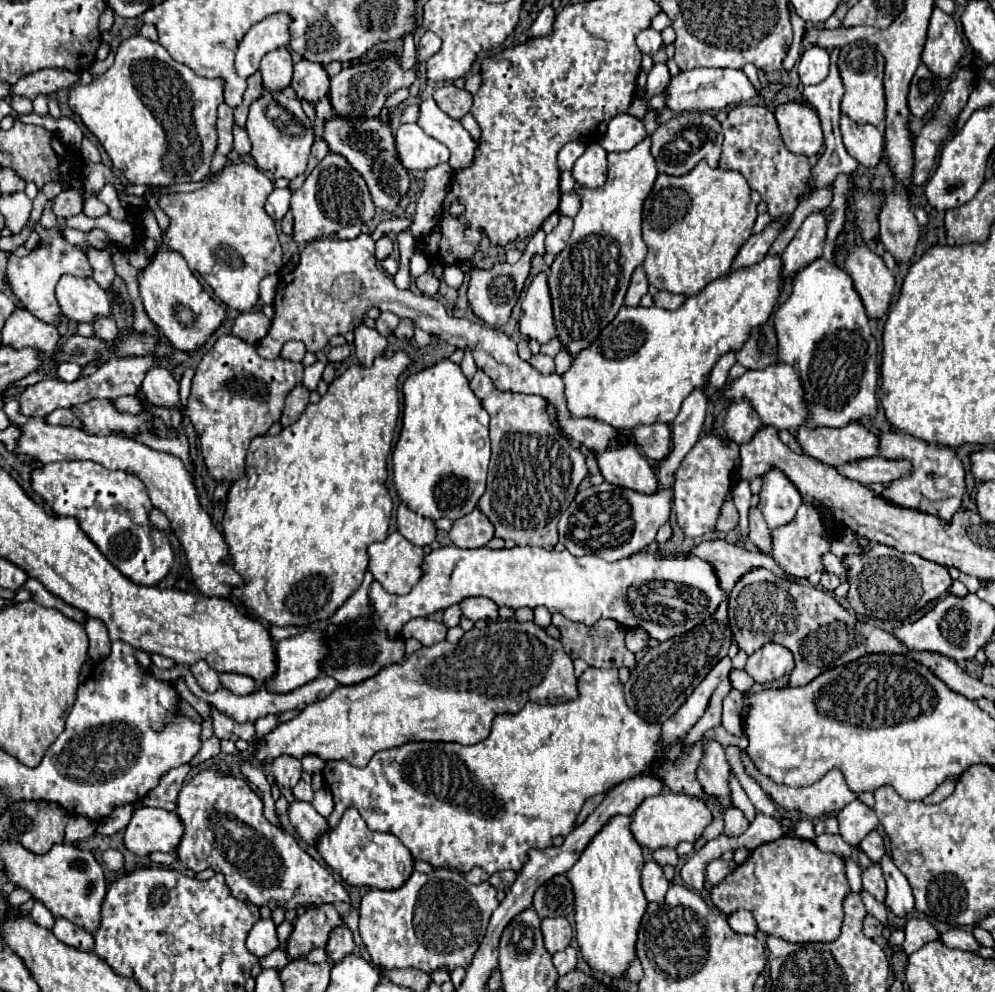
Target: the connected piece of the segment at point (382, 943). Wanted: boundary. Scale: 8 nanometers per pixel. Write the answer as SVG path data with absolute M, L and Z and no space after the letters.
M435 868L431 874L413 872L407 882L397 890L369 890L361 898L359 908L359 932L361 940L371 954L375 966L383 968L419 968L423 972L453 970L457 966L467 968L479 942L485 936L489 918L499 906L497 890L489 884L469 884L461 872L451 868Z

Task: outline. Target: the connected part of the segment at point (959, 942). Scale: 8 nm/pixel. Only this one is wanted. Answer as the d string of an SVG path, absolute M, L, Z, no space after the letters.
M951 928L947 932L941 932L939 940L947 948L959 948L959 950L969 950L969 952L975 952L979 948L979 944L971 936L971 932L965 932L965 930L959 930L959 928Z

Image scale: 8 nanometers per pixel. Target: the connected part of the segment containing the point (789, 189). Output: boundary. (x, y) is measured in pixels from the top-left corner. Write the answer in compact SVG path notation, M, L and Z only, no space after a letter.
M745 104L737 106L735 110L729 112L727 120L721 126L723 126L725 140L723 140L719 168L743 174L751 190L757 190L763 202L767 202L771 218L779 218L779 214L787 214L787 218L783 220L789 222L791 212L799 204L795 202L795 198L803 192L807 174L811 174L811 166L807 158L799 154L791 154L785 148L775 116L761 104L759 106L745 106Z

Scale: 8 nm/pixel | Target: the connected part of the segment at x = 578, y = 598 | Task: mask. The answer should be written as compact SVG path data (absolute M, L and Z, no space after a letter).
M443 546L439 550L431 550L425 556L425 574L421 580L413 586L413 590L405 596L387 594L379 582L371 584L371 602L375 606L377 614L377 626L387 630L391 638L397 638L401 634L401 626L413 618L427 618L439 610L445 610L453 604L459 604L463 598L469 596L485 596L493 600L497 606L509 606L513 610L517 608L537 608L545 606L551 614L561 612L571 622L581 622L585 626L595 626L601 618L611 618L619 622L625 628L643 628L649 638L655 638L659 642L665 642L673 636L685 634L693 630L695 626L703 624L707 618L715 614L719 604L725 600L725 592L719 584L715 568L693 556L691 552L671 552L663 554L659 550L641 550L637 554L631 554L627 558L621 558L613 564L605 562L603 558L591 554L591 556L573 556L569 550L557 552L557 550L545 550L539 546L515 546L511 550L491 550L491 548L475 548L475 550L463 550L457 546Z

